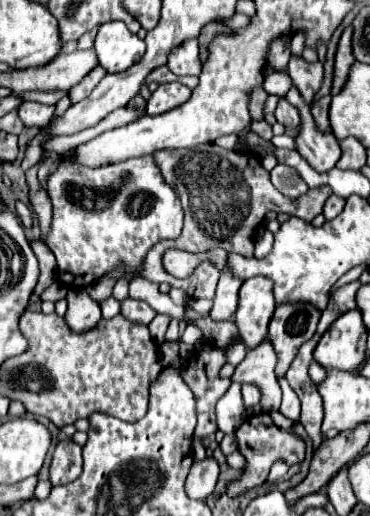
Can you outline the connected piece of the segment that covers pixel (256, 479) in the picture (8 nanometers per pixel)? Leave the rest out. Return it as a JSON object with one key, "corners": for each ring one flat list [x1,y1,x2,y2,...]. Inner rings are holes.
{"corners":[[267,412,247,416,245,422,235,430,235,436,237,436,239,452,245,456,247,464,245,464,243,474,237,480,231,480,227,484,227,496,229,498,237,498,255,486,261,486,267,480,267,474,275,462,283,460,287,466,293,466,293,464,301,464,305,458,305,440,291,430,283,432,281,428,277,428]]}

